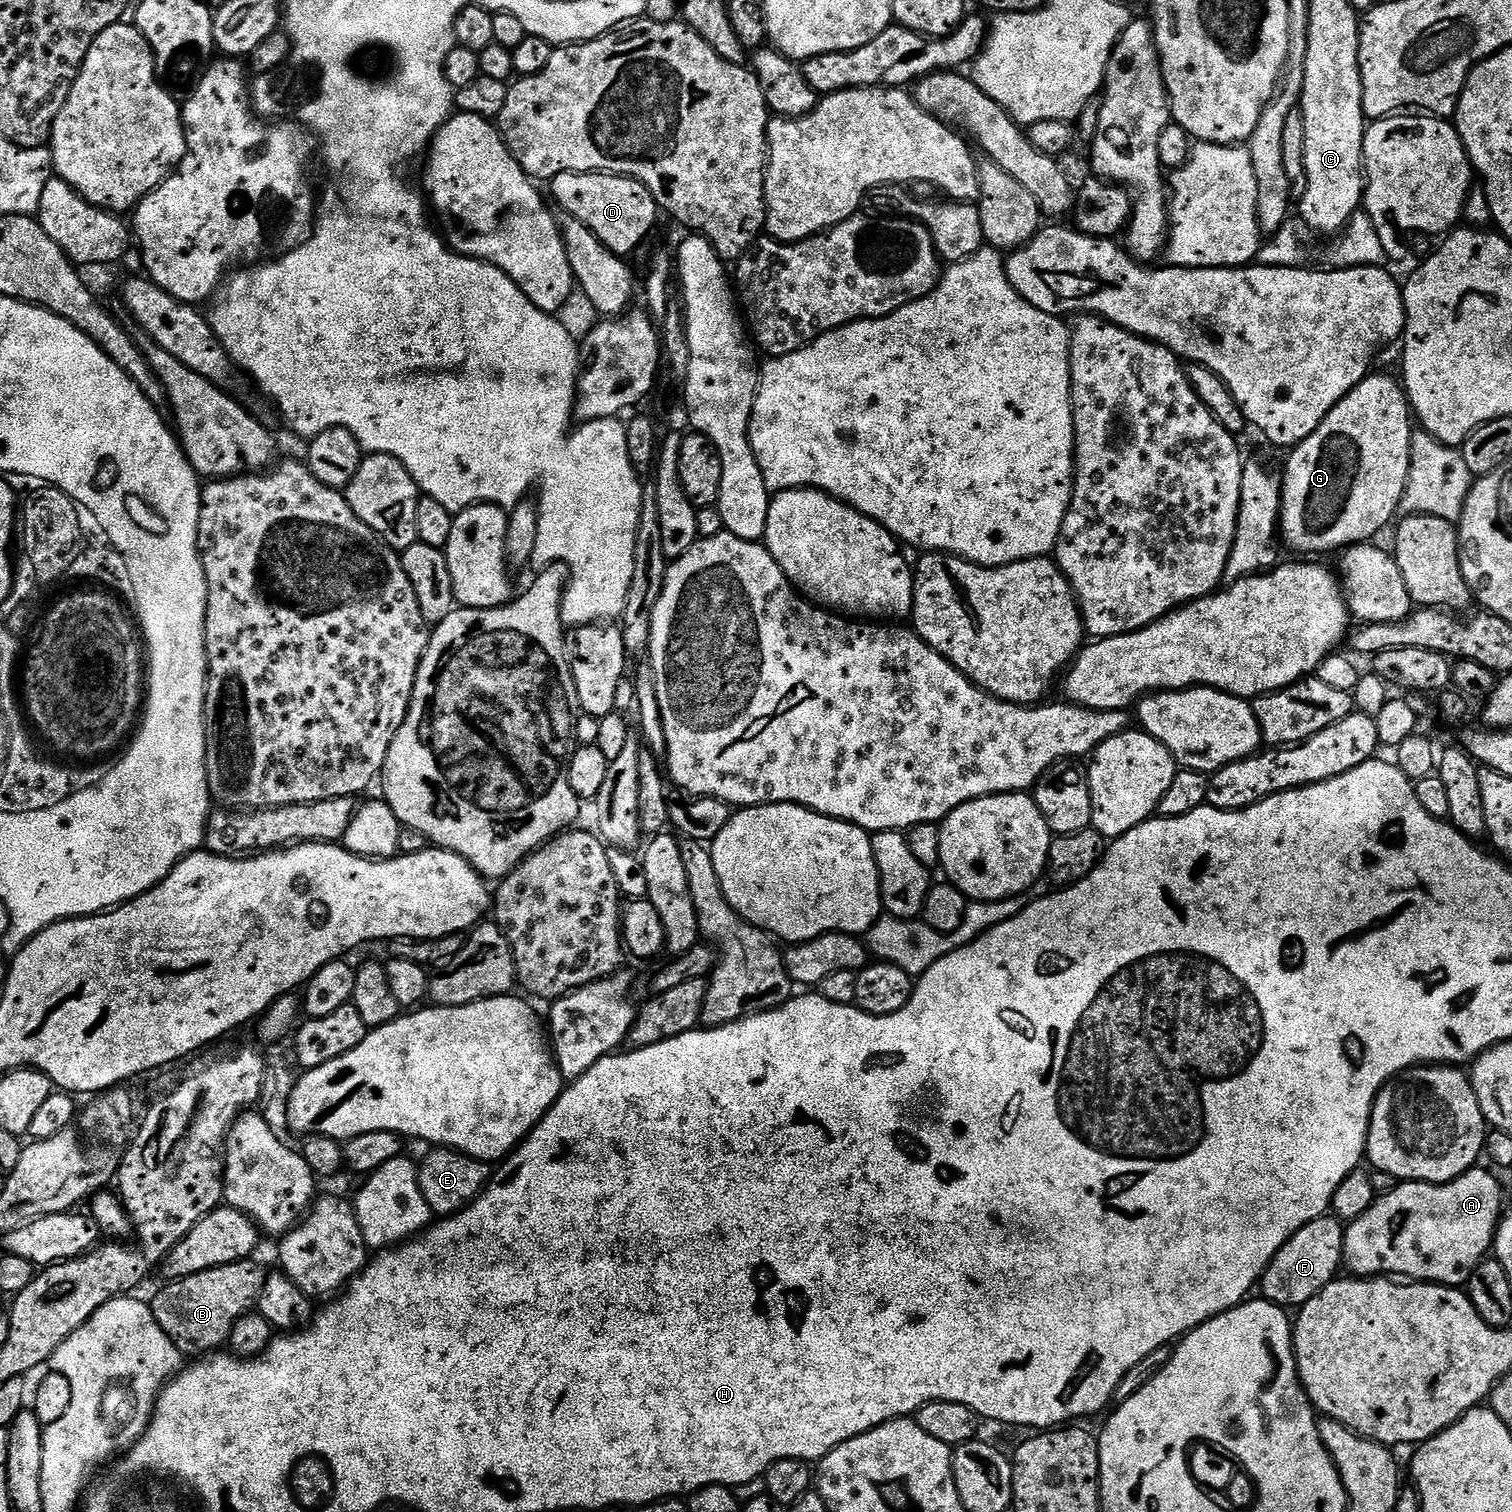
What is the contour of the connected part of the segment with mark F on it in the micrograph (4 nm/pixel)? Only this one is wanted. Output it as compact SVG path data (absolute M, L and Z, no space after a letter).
M1331 1214L1314 1218L1314 1222L1302 1226L1302 1230L1298 1230L1298 1234L1294 1234L1294 1238L1290 1238L1286 1246L1282 1246L1282 1250L1278 1250L1278 1254L1274 1254L1274 1258L1268 1263L1262 1277L1263 1299L1281 1306L1299 1306L1314 1298L1314 1294L1321 1292L1331 1280L1337 1279L1339 1272L1336 1271L1341 1271L1344 1263L1344 1229L1345 1225Z

